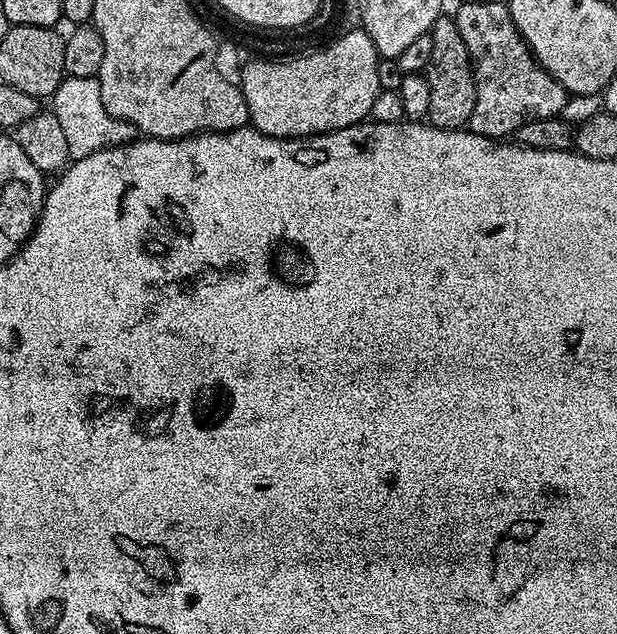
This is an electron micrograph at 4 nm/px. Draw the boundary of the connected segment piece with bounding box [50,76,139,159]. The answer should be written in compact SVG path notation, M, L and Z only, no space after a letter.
M65 77L63 83L50 98L50 104L52 104L50 108L53 115L61 123L68 152L73 159L88 157L90 154L106 147L131 143L139 135L137 128L132 123L114 118L105 110L101 100L100 82L97 77Z

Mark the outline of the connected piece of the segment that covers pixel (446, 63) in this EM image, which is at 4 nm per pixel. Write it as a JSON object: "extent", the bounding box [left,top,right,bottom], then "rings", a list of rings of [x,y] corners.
{"extent":[426,19,476,129],"rings":[[[455,19],[436,20],[430,35],[434,47],[430,50],[430,62],[426,69],[430,82],[430,110],[427,123],[433,124],[435,128],[463,129],[474,114],[476,101],[476,76],[472,72],[472,59],[466,50],[466,42],[462,42],[462,34],[458,34]]]}

